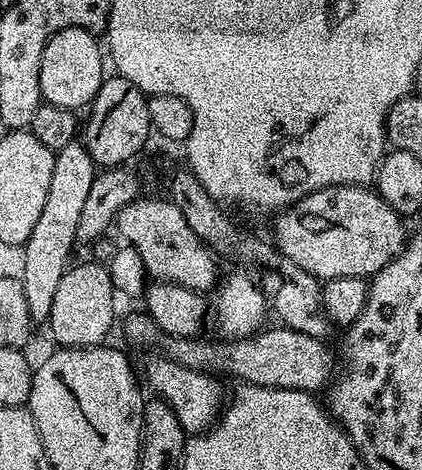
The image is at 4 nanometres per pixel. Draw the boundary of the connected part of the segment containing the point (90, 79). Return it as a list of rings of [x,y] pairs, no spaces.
[[[65,28],[50,37],[40,58],[40,90],[45,103],[71,110],[85,109],[94,95],[102,91],[104,52],[98,49],[98,40],[86,28]]]

